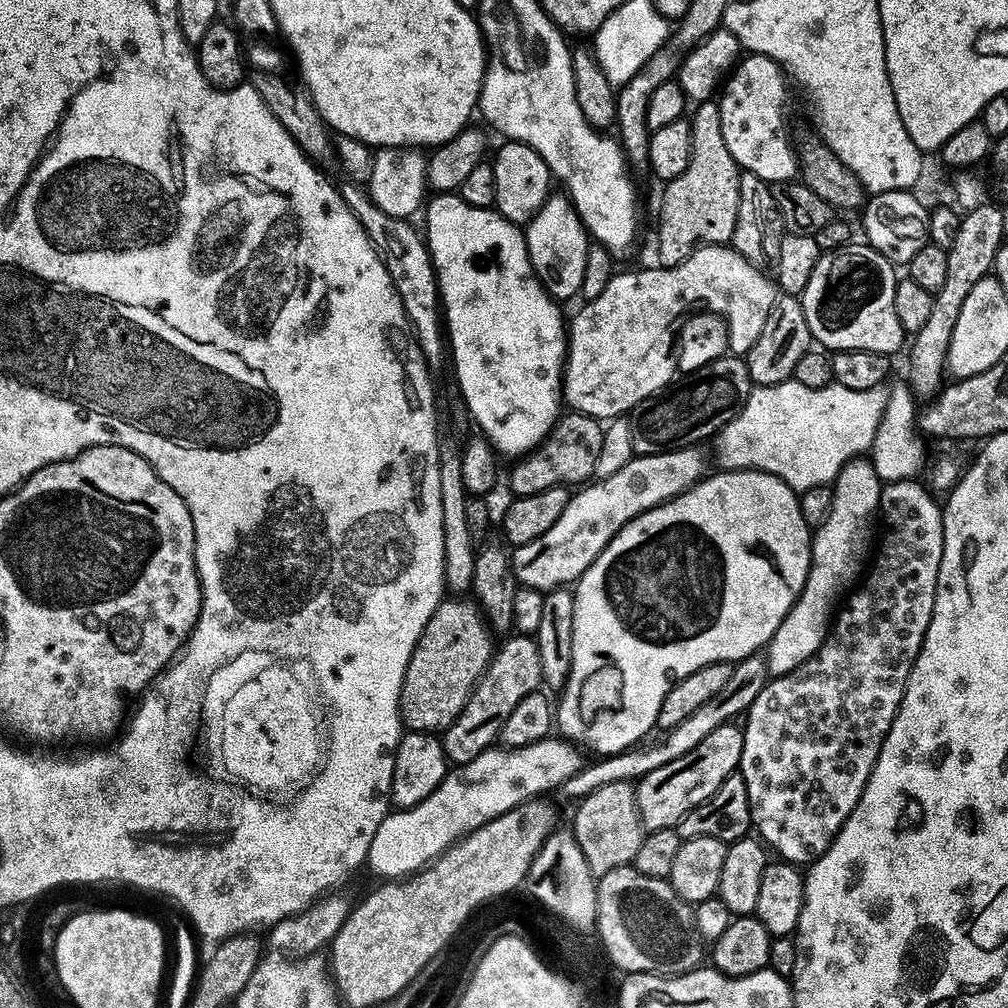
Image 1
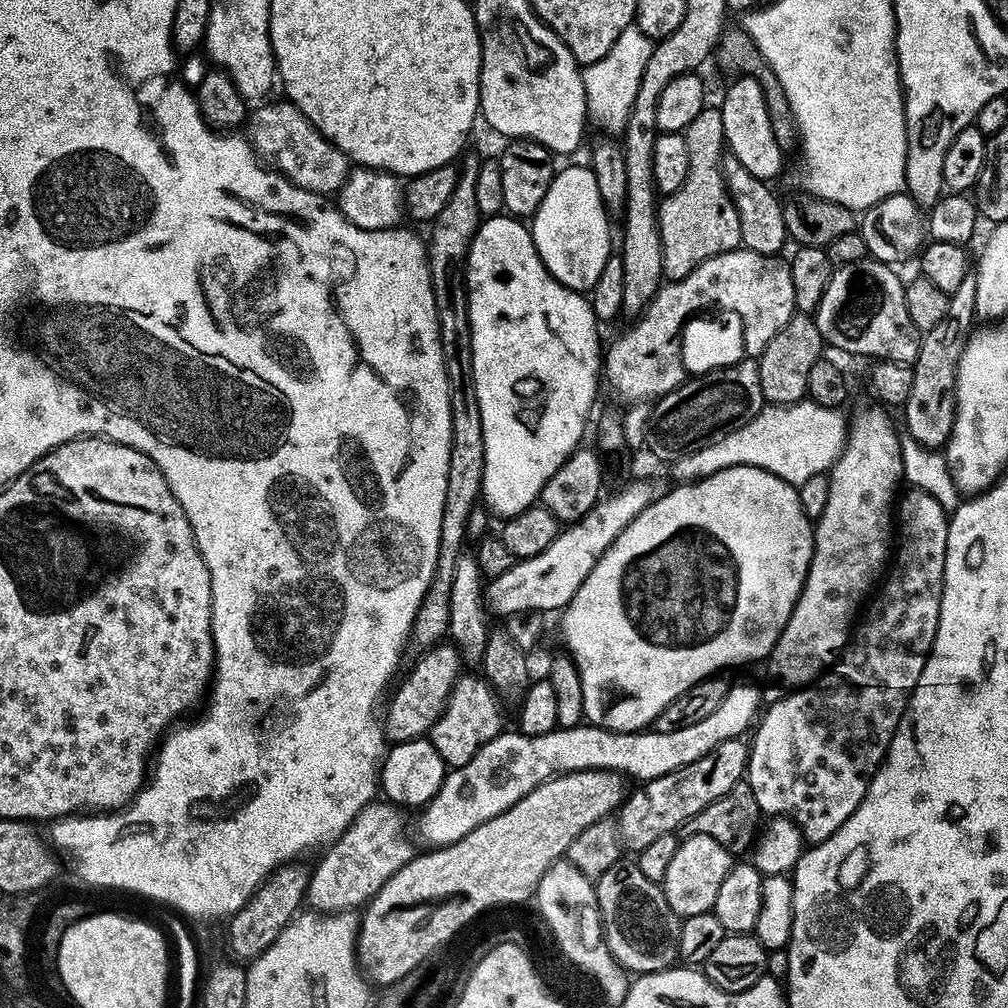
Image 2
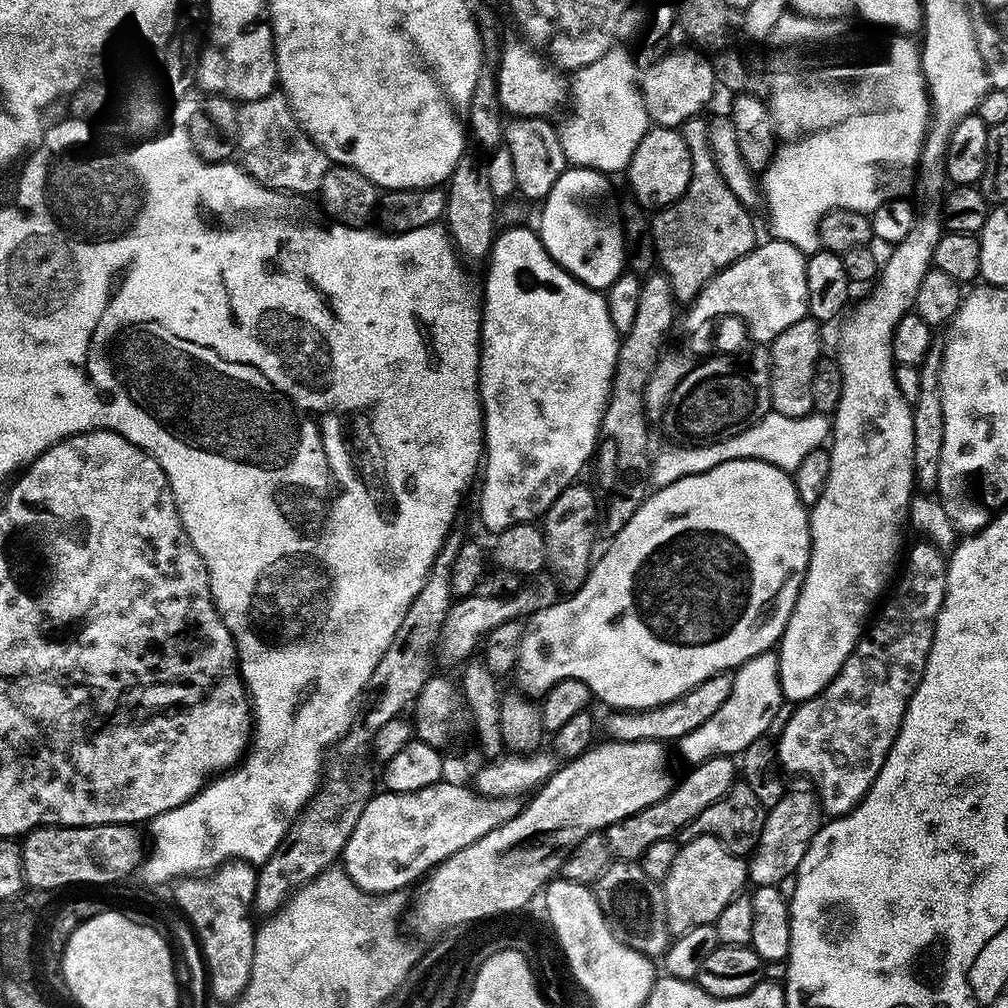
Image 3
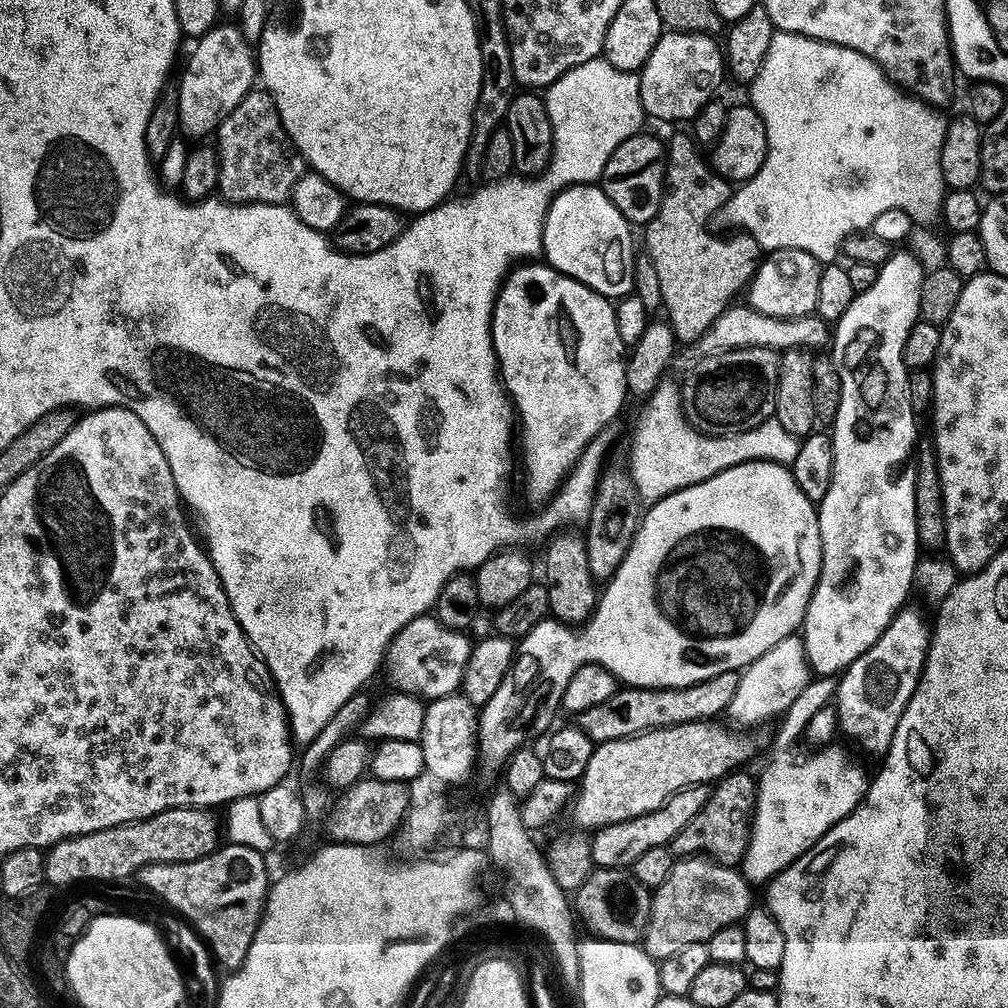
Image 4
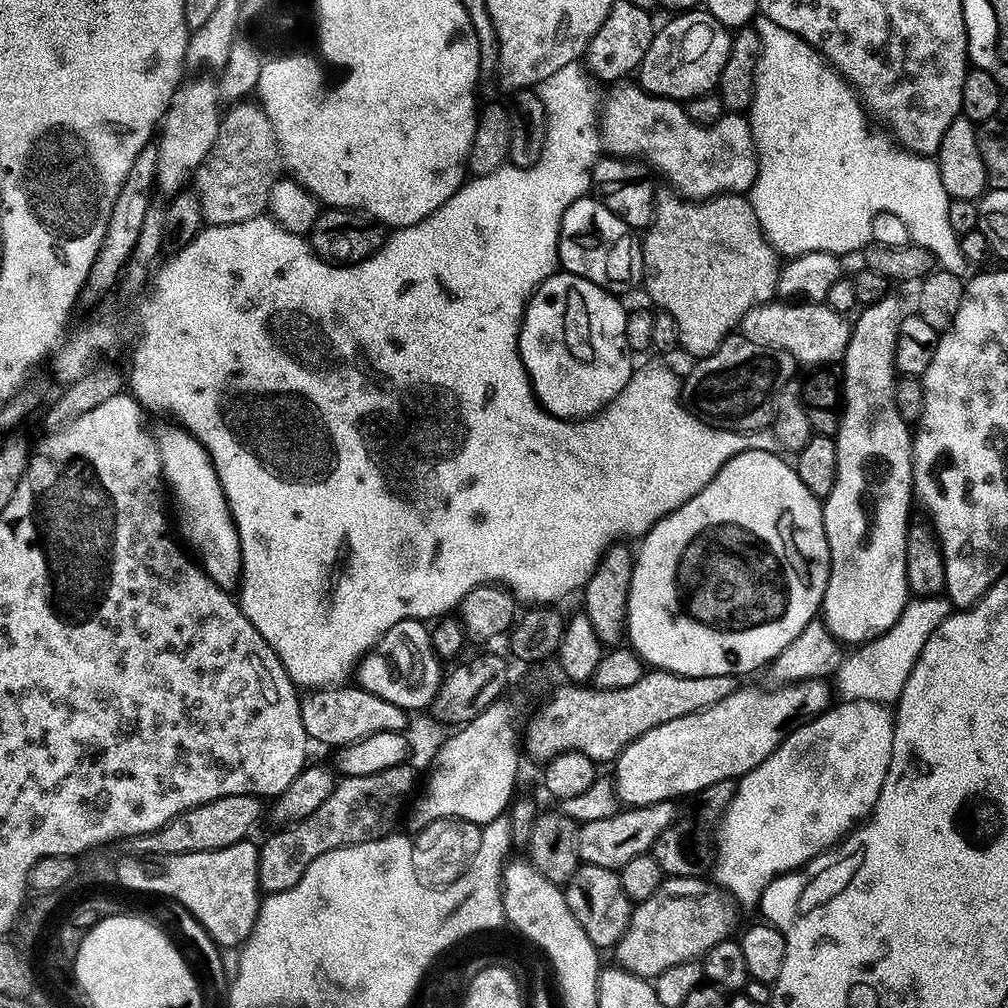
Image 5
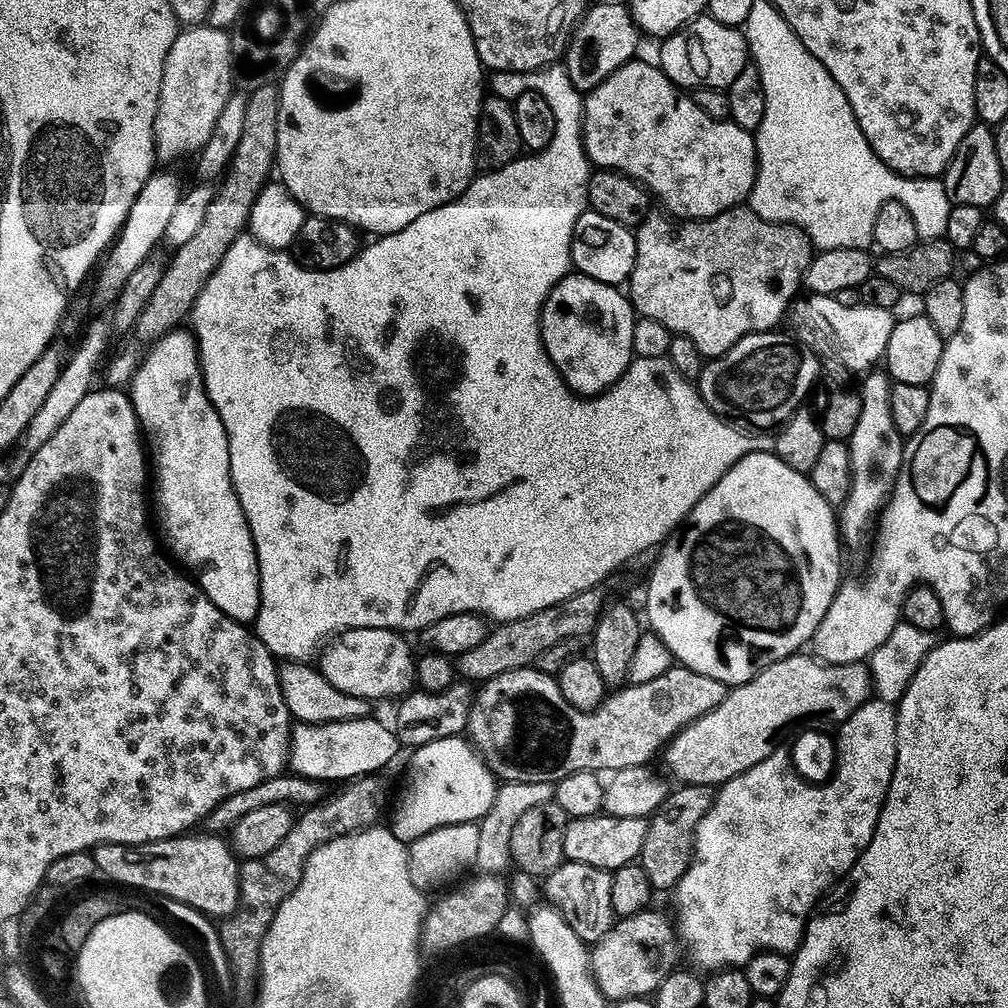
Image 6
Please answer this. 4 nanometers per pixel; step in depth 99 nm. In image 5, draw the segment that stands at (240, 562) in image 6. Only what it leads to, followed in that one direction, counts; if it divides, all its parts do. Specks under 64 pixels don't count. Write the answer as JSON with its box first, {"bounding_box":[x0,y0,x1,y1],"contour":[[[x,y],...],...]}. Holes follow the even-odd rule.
{"bounding_box":[159,426,240,590],"contour":[[[171,426],[159,433],[160,461],[167,491],[176,499],[174,520],[180,523],[179,535],[205,574],[225,590],[237,587],[240,579],[240,539],[228,509],[228,499],[204,445],[186,428]]]}

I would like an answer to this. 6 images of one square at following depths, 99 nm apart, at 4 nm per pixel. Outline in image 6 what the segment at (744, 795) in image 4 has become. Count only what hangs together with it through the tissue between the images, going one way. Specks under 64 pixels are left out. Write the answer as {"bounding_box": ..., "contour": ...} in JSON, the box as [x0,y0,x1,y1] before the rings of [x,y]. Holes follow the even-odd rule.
{"bounding_box":[638,784,717,893],"contour":[[[680,784],[673,787],[664,801],[657,806],[656,811],[647,817],[648,829],[646,830],[646,842],[642,842],[642,850],[638,857],[638,863],[642,870],[646,870],[646,878],[650,878],[650,886],[657,893],[675,889],[676,883],[686,874],[686,870],[692,864],[692,857],[696,847],[696,827],[698,822],[708,812],[708,808],[716,800],[717,789],[710,784]]]}

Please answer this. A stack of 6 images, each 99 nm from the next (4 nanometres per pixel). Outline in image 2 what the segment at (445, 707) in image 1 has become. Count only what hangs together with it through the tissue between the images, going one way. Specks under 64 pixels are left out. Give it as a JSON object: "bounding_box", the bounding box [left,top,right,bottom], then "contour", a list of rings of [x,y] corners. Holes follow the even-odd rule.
{"bounding_box":[382,642,462,744],"contour":[[[441,642],[417,656],[420,657],[417,658],[416,665],[409,670],[408,677],[397,686],[396,693],[388,704],[388,713],[382,716],[385,737],[392,744],[427,737],[432,731],[434,722],[442,714],[444,704],[452,693],[452,687],[462,675],[460,651],[451,643]]]}

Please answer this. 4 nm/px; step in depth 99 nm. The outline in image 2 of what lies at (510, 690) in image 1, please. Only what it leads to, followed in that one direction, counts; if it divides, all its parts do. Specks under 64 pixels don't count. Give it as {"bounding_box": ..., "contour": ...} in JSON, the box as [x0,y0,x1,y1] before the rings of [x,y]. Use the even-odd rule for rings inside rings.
{"bounding_box":[430,674,505,769],"contour":[[[464,674],[456,681],[448,701],[444,704],[442,714],[434,722],[430,733],[434,750],[438,750],[438,754],[449,769],[466,766],[466,762],[470,762],[474,754],[478,754],[478,750],[486,746],[486,742],[500,735],[505,727],[504,716],[500,713],[500,704],[502,705],[501,697],[493,692],[491,684],[483,675]]]}

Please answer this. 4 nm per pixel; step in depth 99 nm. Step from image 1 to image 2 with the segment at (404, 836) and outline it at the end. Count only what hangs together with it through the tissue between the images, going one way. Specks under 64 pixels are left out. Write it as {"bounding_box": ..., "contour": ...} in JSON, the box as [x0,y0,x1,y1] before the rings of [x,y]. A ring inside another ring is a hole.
{"bounding_box":[419,683,761,846],"contour":[[[733,683],[726,698],[722,698],[722,706],[718,706],[714,714],[683,730],[618,733],[581,722],[573,728],[557,727],[541,736],[526,736],[519,730],[501,731],[499,736],[486,742],[486,746],[482,746],[482,750],[478,750],[466,766],[451,769],[445,775],[438,794],[419,813],[420,836],[428,846],[458,842],[482,822],[517,804],[522,797],[530,794],[530,790],[565,772],[600,768],[604,772],[632,775],[636,782],[670,774],[670,770],[698,762],[698,758],[702,758],[702,754],[710,754],[714,746],[743,737],[743,732],[747,733],[753,727],[761,708],[760,692],[754,685]]]}

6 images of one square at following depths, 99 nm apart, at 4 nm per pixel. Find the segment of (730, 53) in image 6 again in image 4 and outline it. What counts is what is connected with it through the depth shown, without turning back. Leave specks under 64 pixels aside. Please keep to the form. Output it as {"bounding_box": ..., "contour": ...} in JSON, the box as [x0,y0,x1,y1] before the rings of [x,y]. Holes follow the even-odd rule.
{"bounding_box":[640,31,726,121],"contour":[[[665,31],[650,50],[650,58],[640,68],[640,101],[645,113],[656,120],[691,121],[692,117],[706,106],[708,100],[717,95],[716,87],[726,80],[726,57],[715,35],[707,32],[673,32]]]}

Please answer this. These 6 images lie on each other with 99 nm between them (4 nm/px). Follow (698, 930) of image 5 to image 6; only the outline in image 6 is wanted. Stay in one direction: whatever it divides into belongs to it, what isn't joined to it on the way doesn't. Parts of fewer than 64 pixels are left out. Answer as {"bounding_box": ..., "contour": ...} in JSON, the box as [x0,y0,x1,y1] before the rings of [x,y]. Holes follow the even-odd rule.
{"bounding_box":[590,910,682,1002],"contour":[[[645,910],[633,916],[621,916],[613,923],[612,928],[603,938],[596,941],[590,948],[590,967],[592,975],[596,977],[596,983],[600,986],[600,992],[605,999],[619,1002],[630,998],[646,998],[653,995],[660,983],[676,967],[676,959],[682,956],[682,944],[678,939],[671,919],[668,920],[660,912]]]}

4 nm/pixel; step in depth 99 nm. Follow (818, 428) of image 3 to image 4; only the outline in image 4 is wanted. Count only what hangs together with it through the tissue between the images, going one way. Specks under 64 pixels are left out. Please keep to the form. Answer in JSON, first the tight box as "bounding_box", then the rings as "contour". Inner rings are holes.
{"bounding_box":[627,383,800,501],"contour":[[[668,383],[659,384],[641,403],[644,405],[632,428],[632,453],[629,454],[627,463],[641,501],[661,500],[730,466],[751,460],[769,460],[785,466],[791,466],[794,462],[800,440],[775,418],[745,432],[735,432],[733,436],[706,436],[688,425],[684,407],[680,405],[680,388]]]}

